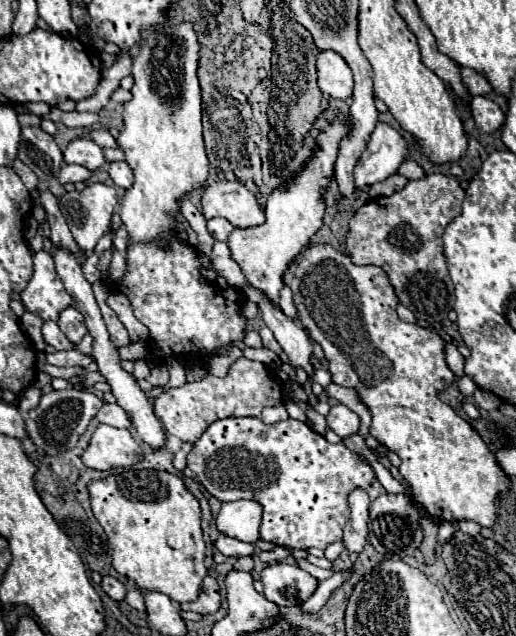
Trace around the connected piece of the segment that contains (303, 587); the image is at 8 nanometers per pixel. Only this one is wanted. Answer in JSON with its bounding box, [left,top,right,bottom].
[260,562,318,608]

